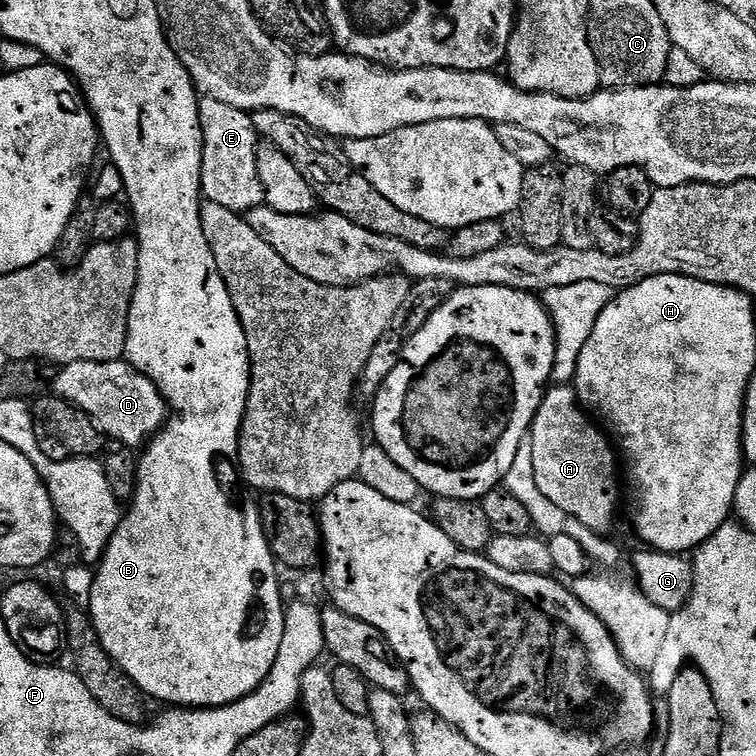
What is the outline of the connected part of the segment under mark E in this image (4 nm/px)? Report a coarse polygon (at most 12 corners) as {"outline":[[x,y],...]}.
{"outline":[[200,96],[209,204],[264,204],[251,115]]}

